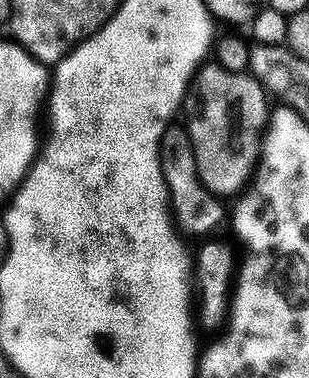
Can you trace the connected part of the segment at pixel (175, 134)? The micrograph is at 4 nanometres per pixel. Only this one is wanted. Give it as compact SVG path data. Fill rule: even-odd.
M166 126L161 133L161 172L163 181L169 190L169 205L172 218L182 232L189 235L205 235L213 231L221 222L226 222L227 207L222 200L212 195L199 177L195 165L195 149L191 145L191 137L184 126Z

